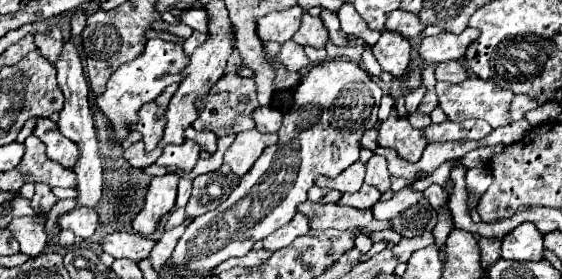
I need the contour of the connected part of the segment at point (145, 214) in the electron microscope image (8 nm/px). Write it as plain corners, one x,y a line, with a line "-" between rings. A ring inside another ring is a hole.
166,172
164,176
154,176
148,194
146,194
146,204
142,212
136,216
132,222
134,230
142,236
148,236
154,232
158,220
168,214
174,204
176,204
176,188
178,188
180,176
176,172

